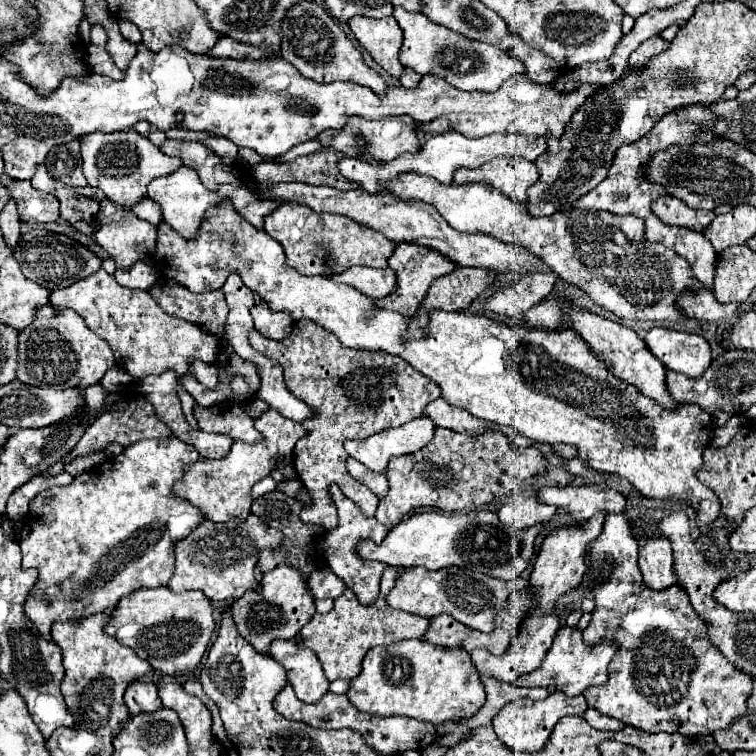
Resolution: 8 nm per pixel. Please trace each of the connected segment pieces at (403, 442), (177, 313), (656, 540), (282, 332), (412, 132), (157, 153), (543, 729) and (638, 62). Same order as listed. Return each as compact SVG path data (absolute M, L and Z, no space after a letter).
M426 415L396 429L384 429L364 441L344 441L346 453L376 473L384 473L392 457L408 455L434 437L434 421Z
M160 277L156 285L148 289L148 293L168 315L196 323L198 327L202 327L202 331L222 335L228 305L220 289L208 293L192 293L172 279Z
M650 537L640 545L640 571L652 589L666 589L676 583L672 567L672 547L664 537Z
M262 301L262 303L256 303L252 307L252 319L254 319L254 327L268 339L284 339L290 331L292 331L292 325L294 321L290 319L290 315L284 315L284 313L274 313L268 309L268 305Z
M352 115L352 117L348 117L346 125L340 131L322 131L316 139L324 147L332 147L334 151L338 151L346 157L360 157L362 149L364 149L364 153L368 153L376 161L392 161L406 151L418 151L420 149L416 129L414 129L414 119L410 119L408 115L384 117L384 119L376 119L376 121L364 119L360 115Z
M114 131L114 133L88 133L82 137L82 159L84 159L84 177L88 185L98 187L104 195L122 205L132 207L146 195L146 187L156 177L166 177L182 167L178 157L164 155L148 137L142 137L138 131Z
M560 691L550 693L542 701L532 701L532 699L516 699L510 701L500 709L500 713L492 719L492 729L498 735L498 739L512 751L522 751L522 753L538 753L540 747L548 743L548 737L552 735L554 725L558 719L566 715L584 715L588 709L584 697L568 697Z
M660 35L646 39L636 51L632 51L630 59L628 59L628 67L642 67L652 55L658 55L662 51L666 51L670 47L670 43L666 39L660 39Z

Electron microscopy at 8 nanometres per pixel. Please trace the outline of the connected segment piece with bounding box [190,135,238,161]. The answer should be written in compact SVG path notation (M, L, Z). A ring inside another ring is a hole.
M212 135L212 139L190 139L190 141L200 141L200 143L204 143L208 149L212 149L216 155L220 155L222 159L236 161L238 147L236 147L230 139L224 139L224 137L214 137L214 135Z

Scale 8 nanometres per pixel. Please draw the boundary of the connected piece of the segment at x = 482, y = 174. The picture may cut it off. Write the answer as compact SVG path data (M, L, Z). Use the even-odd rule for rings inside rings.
M496 157L478 169L458 169L454 175L456 185L488 183L506 193L512 201L526 203L526 191L538 181L538 169L528 159Z

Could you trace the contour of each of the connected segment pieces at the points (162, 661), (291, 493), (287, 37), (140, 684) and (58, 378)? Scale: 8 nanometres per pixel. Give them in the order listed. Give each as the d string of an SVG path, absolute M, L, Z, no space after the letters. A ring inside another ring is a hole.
M170 587L136 589L122 597L116 605L110 623L104 631L134 649L140 659L146 659L156 671L172 677L186 677L196 671L210 637L214 633L214 607L202 591L176 593Z
M281 481L277 484L277 489L283 491L289 497L295 498L302 486L303 484L300 481Z
M296 3L288 9L282 31L280 55L312 81L352 81L376 91L376 95L384 95L388 91L386 81L364 63L362 53L352 45L352 41L340 29L336 19L332 19L328 11L318 3Z
M136 681L128 687L124 701L126 707L130 711L130 715L140 715L140 713L154 713L162 707L158 695L156 695L158 687L154 683L144 683L144 681Z
M40 307L34 323L18 335L18 379L32 387L86 387L98 383L114 365L108 343L90 331L76 311L66 307Z

